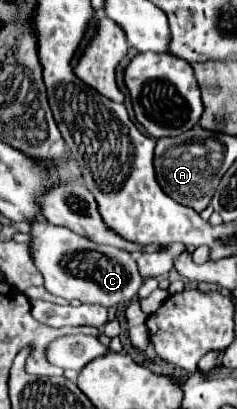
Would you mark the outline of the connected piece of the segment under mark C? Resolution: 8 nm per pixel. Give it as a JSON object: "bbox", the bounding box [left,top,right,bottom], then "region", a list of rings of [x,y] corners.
{"bbox":[28,221,144,307],"region":[[[36,221],[30,225],[30,237],[32,239],[28,247],[38,271],[44,275],[46,289],[68,301],[80,299],[82,303],[98,303],[104,307],[112,307],[134,299],[144,281],[138,273],[136,261],[130,257],[128,251],[98,245],[90,239],[72,233],[66,227]]]}

